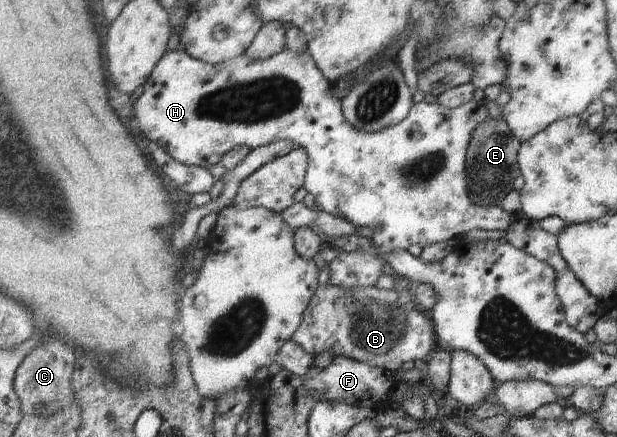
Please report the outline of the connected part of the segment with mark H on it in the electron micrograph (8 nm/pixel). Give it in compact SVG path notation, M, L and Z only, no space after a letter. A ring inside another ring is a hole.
M180 42L178 48L173 51L168 51L164 55L164 59L157 64L154 69L151 79L144 85L141 99L137 101L137 119L145 131L145 135L151 139L151 141L157 142L173 159L176 159L179 163L188 166L201 166L205 169L211 169L213 165L219 164L224 159L225 155L232 151L232 149L240 148L241 146L249 146L251 149L278 142L279 140L291 139L296 141L299 148L305 149L308 153L308 165L306 176L306 182L304 187L308 193L312 193L316 197L317 203L322 207L325 212L335 214L342 217L344 220L350 221L354 226L367 227L373 229L375 233L371 237L371 240L375 242L378 247L376 253L372 252L346 252L337 255L333 261L329 263L329 281L335 285L354 290L355 288L366 288L367 286L374 286L379 279L379 275L383 273L381 267L383 267L384 260L382 255L390 252L394 249L409 249L411 245L419 245L422 249L429 247L429 245L440 244L453 237L460 237L465 235L467 231L473 231L473 229L484 229L485 231L507 231L511 224L516 220L512 217L501 204L491 206L481 206L476 204L470 197L470 189L467 179L467 156L469 153L469 146L473 137L473 132L479 125L481 125L487 118L489 118L489 111L485 107L485 103L479 105L475 101L466 103L458 108L448 108L443 104L424 103L420 102L413 106L409 117L399 123L399 125L384 129L377 133L367 133L358 129L355 129L345 117L342 101L337 99L330 90L332 86L331 81L320 70L320 67L313 59L312 53L307 49L303 53L297 53L295 50L285 48L281 50L277 55L268 57L264 60L255 60L247 54L240 55L235 59L226 61L222 64L210 64L196 57L192 54L188 54L186 49Z

